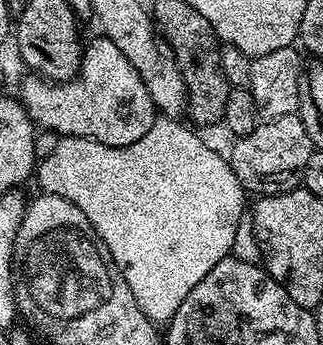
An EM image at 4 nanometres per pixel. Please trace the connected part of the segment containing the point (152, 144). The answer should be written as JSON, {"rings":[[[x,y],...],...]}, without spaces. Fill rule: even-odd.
{"rings":[[[156,117],[149,133],[145,133],[145,137],[141,137],[141,141],[124,147],[110,147],[101,145],[96,139],[82,139],[69,135],[60,138],[59,144],[44,159],[42,156],[37,163],[37,179],[39,175],[39,183],[43,186],[40,188],[48,195],[65,197],[65,201],[73,201],[73,205],[77,205],[77,209],[81,209],[81,213],[85,213],[85,217],[89,217],[89,225],[97,233],[97,237],[101,237],[105,249],[109,249],[113,261],[123,272],[127,287],[133,289],[133,297],[137,301],[137,305],[145,313],[145,317],[149,317],[156,325],[170,323],[173,313],[177,313],[177,309],[181,309],[181,301],[185,301],[185,297],[189,297],[193,285],[197,285],[197,281],[201,281],[201,277],[205,277],[205,273],[209,273],[209,269],[213,269],[213,265],[217,265],[217,261],[228,258],[234,252],[231,250],[234,249],[235,238],[239,235],[239,222],[242,219],[244,222],[245,208],[248,206],[248,196],[244,192],[241,181],[237,181],[237,173],[233,173],[230,162],[224,156],[222,159],[199,136],[202,134],[198,130],[192,129],[186,122],[183,122],[184,124],[179,122],[183,121],[175,117]]]}

